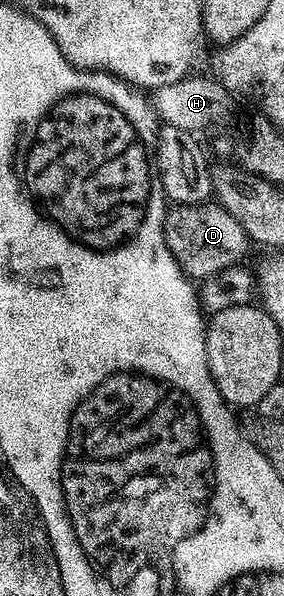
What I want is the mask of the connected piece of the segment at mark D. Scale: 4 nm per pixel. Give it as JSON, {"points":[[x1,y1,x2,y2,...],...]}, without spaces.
{"points":[[217,203,175,204,174,210,165,214,162,235,166,246,187,278,205,279,237,266,238,259,246,249,248,236,228,215,228,211]]}

